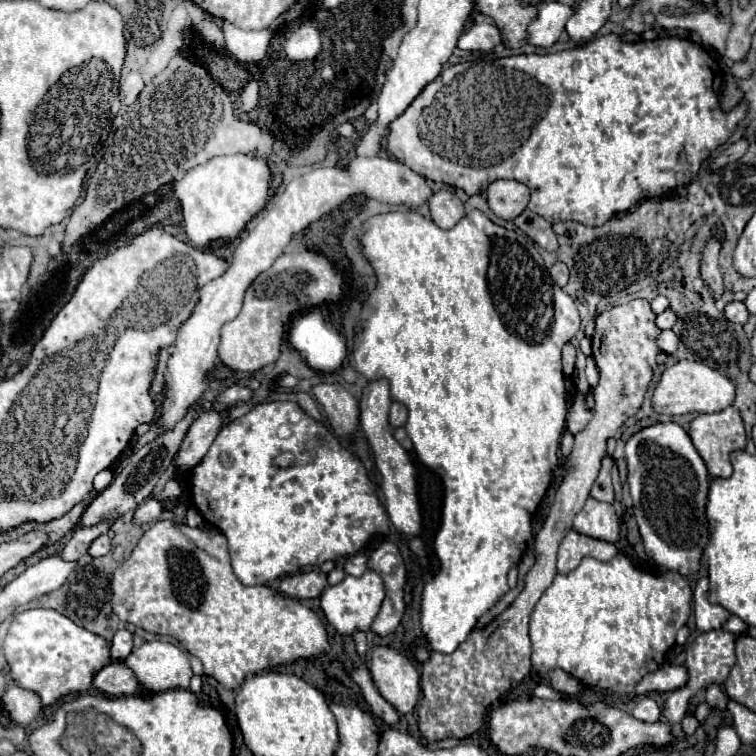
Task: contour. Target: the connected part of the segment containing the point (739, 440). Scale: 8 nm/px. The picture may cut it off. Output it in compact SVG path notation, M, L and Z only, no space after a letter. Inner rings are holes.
M727 407L727 409L719 411L719 413L697 415L691 421L689 437L691 437L693 445L695 445L695 449L699 451L699 455L703 457L703 461L705 461L705 465L709 469L709 477L711 479L727 479L729 475L733 475L731 453L745 449L745 427L743 427L739 409Z

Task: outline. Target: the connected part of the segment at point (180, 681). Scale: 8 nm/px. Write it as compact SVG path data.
M165 641L143 643L139 649L131 651L123 663L129 665L139 683L153 693L189 689L189 681L193 677L189 655L177 645Z

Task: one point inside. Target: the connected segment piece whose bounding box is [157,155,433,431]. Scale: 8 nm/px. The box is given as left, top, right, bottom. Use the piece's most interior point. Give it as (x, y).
(307, 198)

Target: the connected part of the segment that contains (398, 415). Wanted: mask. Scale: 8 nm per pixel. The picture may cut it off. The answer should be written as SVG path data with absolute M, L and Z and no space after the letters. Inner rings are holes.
M393 401L391 413L389 413L389 423L393 427L401 427L401 425L405 425L405 421L407 421L407 407L399 401Z

